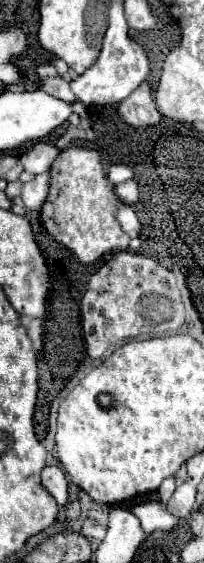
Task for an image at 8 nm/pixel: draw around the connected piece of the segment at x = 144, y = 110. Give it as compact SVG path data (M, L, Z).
M148 82L140 84L128 96L128 100L122 100L118 112L134 128L146 128L160 120L160 112L156 110L156 102L152 100L152 90Z

